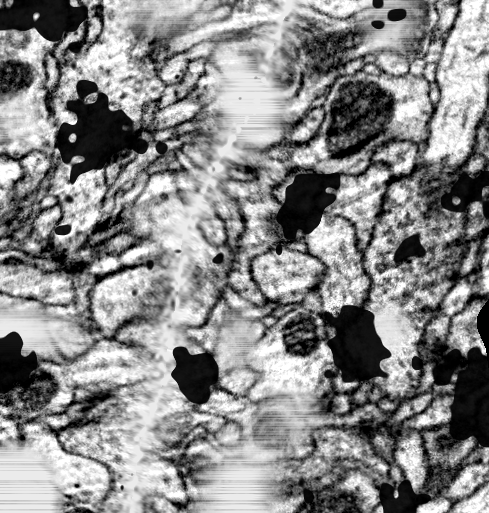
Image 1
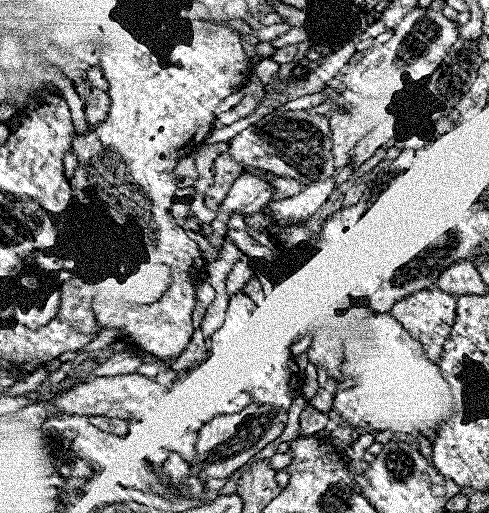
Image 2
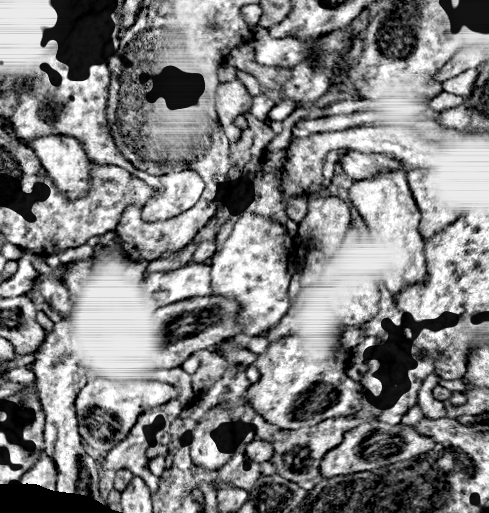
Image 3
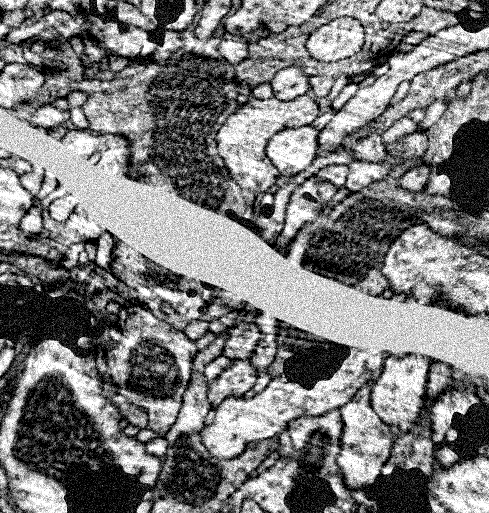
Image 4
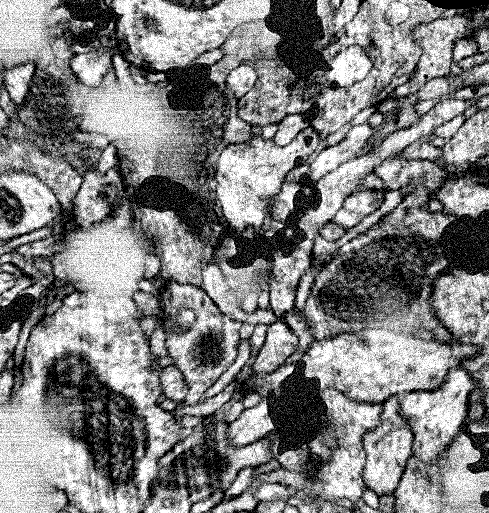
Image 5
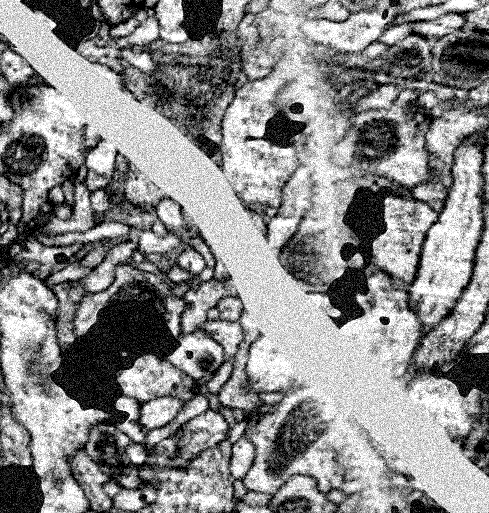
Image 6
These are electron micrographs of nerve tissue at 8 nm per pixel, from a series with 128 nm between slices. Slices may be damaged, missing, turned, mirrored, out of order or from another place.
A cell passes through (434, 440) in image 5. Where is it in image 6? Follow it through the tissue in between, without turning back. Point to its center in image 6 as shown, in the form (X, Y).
(449, 256)

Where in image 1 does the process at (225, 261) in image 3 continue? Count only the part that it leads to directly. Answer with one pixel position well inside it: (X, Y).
(160, 214)

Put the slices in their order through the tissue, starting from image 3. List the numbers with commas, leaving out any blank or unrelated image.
3, 2, 1, 6, 4, 5

